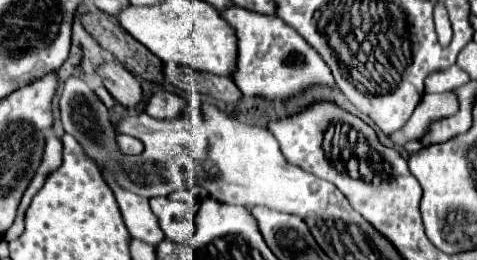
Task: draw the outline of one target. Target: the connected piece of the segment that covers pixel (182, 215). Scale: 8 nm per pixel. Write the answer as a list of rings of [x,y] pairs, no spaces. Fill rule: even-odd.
[[[156,196],[150,200],[150,208],[158,216],[160,228],[168,240],[176,244],[184,244],[196,232],[196,224],[194,224],[194,216],[198,210],[196,204],[172,202],[166,196]]]

